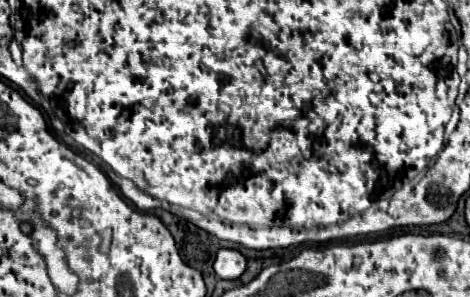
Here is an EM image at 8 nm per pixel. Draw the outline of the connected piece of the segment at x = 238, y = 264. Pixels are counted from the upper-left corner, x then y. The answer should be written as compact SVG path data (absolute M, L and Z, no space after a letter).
M218 249L214 261L214 273L220 279L238 279L246 269L246 259L236 249Z

